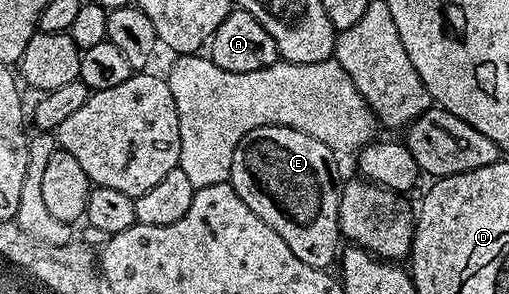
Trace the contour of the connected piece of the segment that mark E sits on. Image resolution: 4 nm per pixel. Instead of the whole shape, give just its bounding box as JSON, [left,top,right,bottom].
[229,125,340,270]

